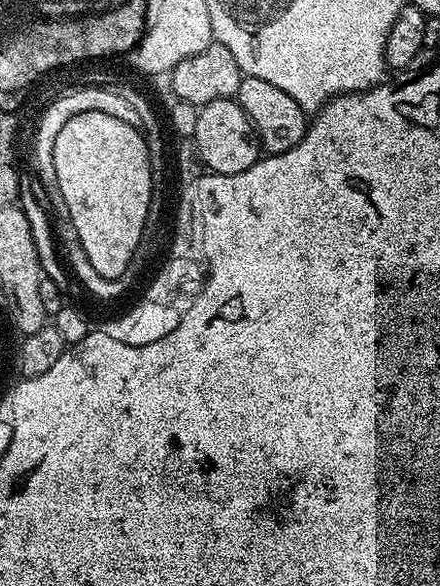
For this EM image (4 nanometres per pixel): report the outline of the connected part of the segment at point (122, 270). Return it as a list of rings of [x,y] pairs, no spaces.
[[[78,114],[59,131],[53,160],[58,186],[86,258],[104,278],[125,275],[142,238],[153,190],[150,154],[143,131],[109,114]]]

